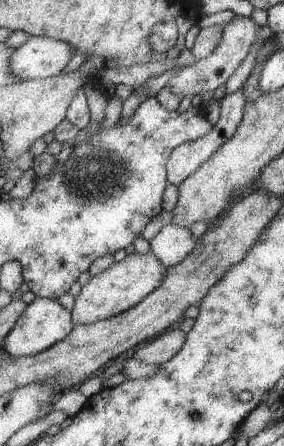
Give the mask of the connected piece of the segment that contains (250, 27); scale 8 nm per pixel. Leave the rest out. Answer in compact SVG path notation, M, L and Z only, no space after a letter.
M236 16L224 28L224 37L215 52L206 59L197 59L194 65L182 67L172 79L165 79L169 89L180 98L216 91L220 85L224 85L240 65L246 61L246 57L252 53L252 45L258 41L260 26L251 17Z

